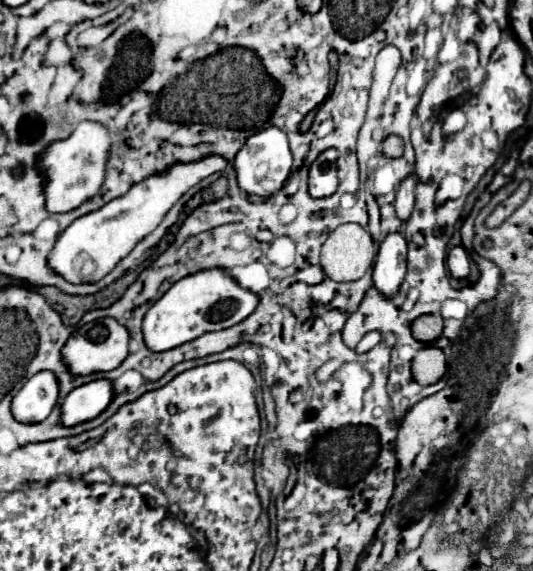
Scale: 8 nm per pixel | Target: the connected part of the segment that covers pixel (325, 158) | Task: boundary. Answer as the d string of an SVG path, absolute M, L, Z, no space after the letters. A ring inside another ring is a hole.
M328 149L318 155L318 159L310 165L310 195L312 197L328 197L336 191L338 187L338 177L336 177L336 159L338 151Z

